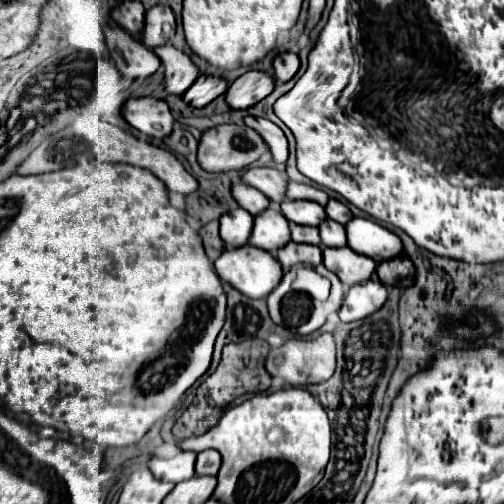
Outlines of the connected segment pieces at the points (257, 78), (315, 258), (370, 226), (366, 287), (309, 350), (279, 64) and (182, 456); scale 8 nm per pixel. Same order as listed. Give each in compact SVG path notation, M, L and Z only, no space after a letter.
M249 70L239 76L227 90L227 104L235 110L249 108L271 94L275 88L273 76L259 70Z
M289 242L287 246L283 246L277 252L277 260L281 262L281 266L287 270L295 264L309 264L309 266L317 266L321 264L321 248L313 246L313 244L297 244L297 242Z
M353 218L345 228L349 246L355 252L373 258L377 264L381 260L389 260L391 256L403 254L401 238L373 220Z
M371 278L363 284L355 284L349 288L345 302L339 310L339 318L343 322L355 322L371 316L371 312L379 310L387 300L387 288L377 280Z
M321 334L319 338L313 338L313 340L289 340L285 342L281 348L273 348L269 352L269 358L267 358L267 372L271 376L275 376L275 370L277 370L277 376L285 378L287 384L291 386L309 386L309 384L321 384L325 380L329 380L335 372L335 342L333 342L333 336L331 334Z
M283 52L283 54L277 54L277 56L273 58L273 76L275 76L279 82L291 80L297 70L299 70L299 58L297 58L297 54L293 54L293 52Z
M177 452L171 458L153 456L149 460L149 470L157 480L167 480L173 484L179 484L187 478L195 476L195 452Z

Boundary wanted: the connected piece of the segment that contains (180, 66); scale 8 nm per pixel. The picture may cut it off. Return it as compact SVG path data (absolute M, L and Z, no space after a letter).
M159 46L153 50L165 70L165 88L169 94L183 94L197 80L199 68L191 58L175 46Z

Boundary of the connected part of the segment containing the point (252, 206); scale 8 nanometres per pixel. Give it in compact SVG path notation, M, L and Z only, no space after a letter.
M239 180L231 186L231 194L237 200L237 204L253 216L257 216L259 212L263 212L269 206L267 196L263 196L263 192L259 192L257 188L251 188L249 184L243 184L243 180Z

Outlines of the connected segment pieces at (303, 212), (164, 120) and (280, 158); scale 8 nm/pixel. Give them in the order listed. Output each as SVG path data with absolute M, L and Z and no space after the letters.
M285 200L281 204L281 212L289 222L305 224L305 226L319 226L327 218L323 206L305 200Z
M149 96L129 98L123 106L123 118L133 128L151 138L165 138L167 134L171 134L173 128L173 116L169 104L165 100Z
M247 116L245 118L245 124L251 126L253 130L257 130L263 140L269 144L271 148L271 154L273 154L273 160L277 162L287 162L287 138L283 134L283 130L273 124L271 120L267 118L253 118L253 116Z

